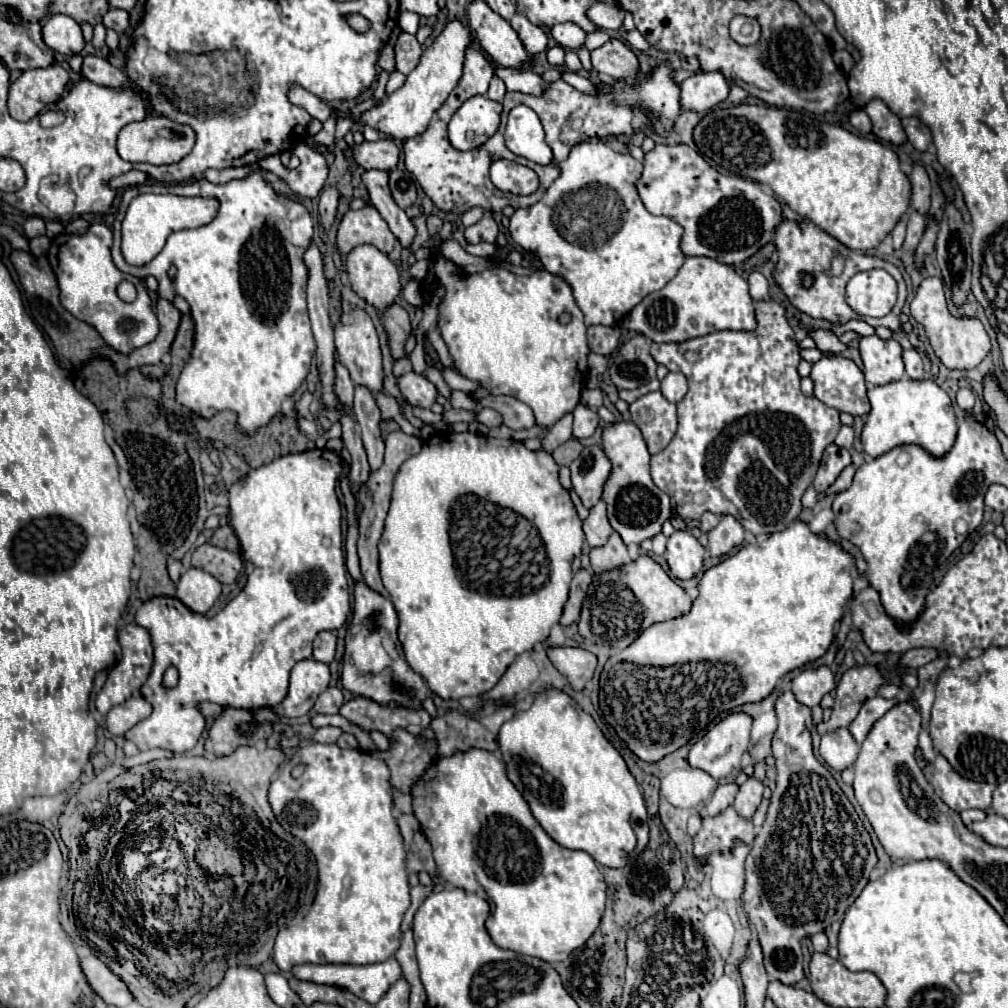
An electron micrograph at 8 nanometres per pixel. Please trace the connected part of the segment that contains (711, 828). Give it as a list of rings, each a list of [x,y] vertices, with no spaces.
[[[734,806],[726,808],[716,818],[702,818],[702,828],[692,838],[692,854],[706,864],[714,852],[730,852],[734,848],[734,840],[742,840],[752,844],[756,832],[748,818],[742,818]]]

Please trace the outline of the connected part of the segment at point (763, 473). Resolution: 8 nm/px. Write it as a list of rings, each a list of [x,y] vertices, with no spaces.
[[[758,300],[756,304],[756,330],[750,330],[750,332],[736,332],[736,330],[724,330],[724,332],[714,332],[714,334],[708,334],[708,336],[700,336],[700,338],[692,338],[692,340],[686,340],[686,342],[670,342],[670,344],[652,344],[650,346],[650,354],[652,358],[666,366],[668,370],[674,370],[674,372],[682,372],[686,378],[688,378],[688,392],[686,396],[678,402],[678,432],[676,436],[672,438],[672,442],[668,444],[668,448],[664,448],[660,454],[654,454],[652,456],[652,480],[654,484],[664,490],[668,496],[670,496],[670,502],[672,502],[672,510],[682,516],[684,520],[700,520],[700,516],[708,510],[716,516],[724,516],[724,514],[730,514],[734,518],[738,518],[738,522],[744,526],[744,530],[752,532],[752,534],[774,534],[774,532],[782,532],[786,530],[800,514],[802,510],[802,504],[800,504],[800,498],[804,494],[804,490],[812,484],[814,480],[814,474],[818,470],[818,464],[820,464],[820,458],[822,458],[822,452],[828,444],[834,444],[834,438],[840,430],[840,418],[838,418],[838,410],[836,408],[830,408],[826,404],[822,404],[818,398],[806,398],[802,392],[800,392],[800,376],[798,376],[798,364],[802,360],[800,356],[800,346],[796,342],[796,336],[794,336],[794,330],[792,326],[788,324],[788,318],[786,318],[786,306],[776,302],[776,300]]]

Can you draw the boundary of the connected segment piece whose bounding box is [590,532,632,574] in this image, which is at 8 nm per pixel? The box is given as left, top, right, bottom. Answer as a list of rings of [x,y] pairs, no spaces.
[[[614,532],[606,546],[590,550],[590,562],[592,562],[592,568],[596,574],[604,574],[604,572],[622,568],[624,564],[630,564],[632,560],[628,556],[628,550],[626,550],[622,538]]]

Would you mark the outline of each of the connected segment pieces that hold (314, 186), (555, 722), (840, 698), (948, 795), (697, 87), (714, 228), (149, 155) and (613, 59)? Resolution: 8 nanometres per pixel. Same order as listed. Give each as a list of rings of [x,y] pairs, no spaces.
[[[298,144],[292,150],[292,154],[296,154],[300,158],[300,166],[296,170],[284,168],[278,154],[262,158],[262,162],[258,162],[258,164],[262,168],[282,176],[296,194],[300,194],[304,198],[316,198],[328,178],[326,158],[318,152],[314,152],[308,144]]]
[[[552,688],[542,696],[536,696],[528,710],[518,712],[508,720],[498,734],[498,756],[506,764],[508,778],[528,802],[534,818],[560,846],[570,850],[580,848],[606,868],[624,868],[628,864],[628,856],[632,856],[638,846],[638,838],[640,854],[648,846],[648,812],[634,774],[628,770],[612,742],[602,734],[594,718],[568,694]]]
[[[876,664],[854,666],[844,672],[836,688],[832,716],[828,722],[818,724],[818,732],[826,734],[830,730],[850,726],[852,720],[858,716],[864,700],[874,698],[886,680],[888,678],[882,674],[882,668]]]
[[[916,748],[916,760],[922,768],[926,780],[932,784],[936,794],[956,812],[968,810],[968,808],[980,808],[988,810],[994,786],[988,782],[974,782],[970,778],[960,776],[950,762],[936,754],[934,760],[926,760],[922,750]]]
[[[700,72],[680,86],[680,106],[690,112],[710,112],[728,96],[730,86],[720,72]]]
[[[656,144],[654,150],[644,154],[644,172],[636,182],[636,190],[646,210],[658,216],[668,216],[684,228],[684,236],[680,248],[686,256],[708,256],[722,264],[740,264],[756,254],[764,244],[768,244],[774,236],[774,228],[782,220],[780,204],[764,194],[760,184],[754,180],[746,180],[740,176],[726,176],[712,168],[702,154],[692,150],[686,144]]]
[[[150,116],[142,122],[134,122],[122,128],[122,132],[118,134],[118,154],[122,160],[128,160],[128,162],[148,162],[154,166],[176,164],[190,154],[190,150],[194,148],[194,140],[196,136],[194,136],[194,130],[190,130],[190,126],[176,124],[168,118]]]
[[[608,40],[602,48],[592,50],[592,66],[600,74],[608,74],[614,80],[640,78],[640,64],[636,54],[622,40]]]

